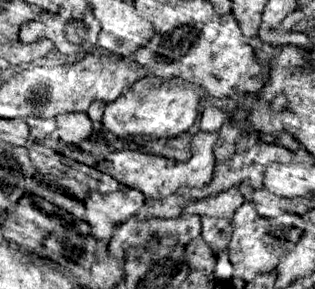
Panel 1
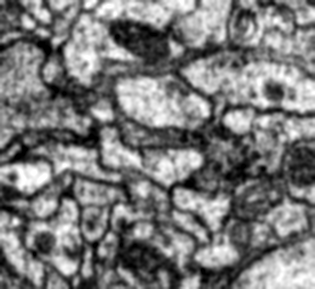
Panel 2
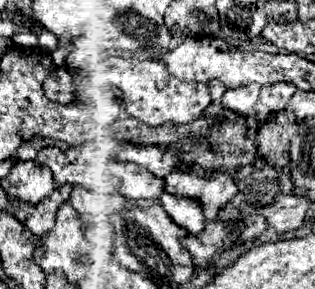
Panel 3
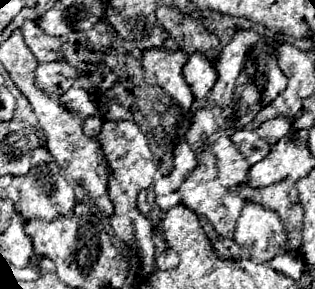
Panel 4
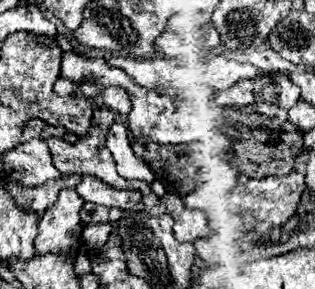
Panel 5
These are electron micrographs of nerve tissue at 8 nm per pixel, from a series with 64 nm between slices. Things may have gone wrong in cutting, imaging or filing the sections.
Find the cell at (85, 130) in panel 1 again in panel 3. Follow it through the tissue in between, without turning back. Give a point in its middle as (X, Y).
(243, 98)

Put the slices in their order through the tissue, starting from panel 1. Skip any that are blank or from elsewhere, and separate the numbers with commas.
1, 2, 3, 4, 5

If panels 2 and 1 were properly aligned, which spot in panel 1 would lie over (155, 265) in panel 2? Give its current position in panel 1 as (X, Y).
(155, 270)

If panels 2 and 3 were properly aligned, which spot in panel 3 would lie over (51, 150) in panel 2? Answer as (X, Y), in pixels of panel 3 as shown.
(53, 162)

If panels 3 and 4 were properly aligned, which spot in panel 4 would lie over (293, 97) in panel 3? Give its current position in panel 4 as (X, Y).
(53, 57)

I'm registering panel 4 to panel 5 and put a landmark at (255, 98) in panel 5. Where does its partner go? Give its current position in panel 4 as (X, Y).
(65, 93)

